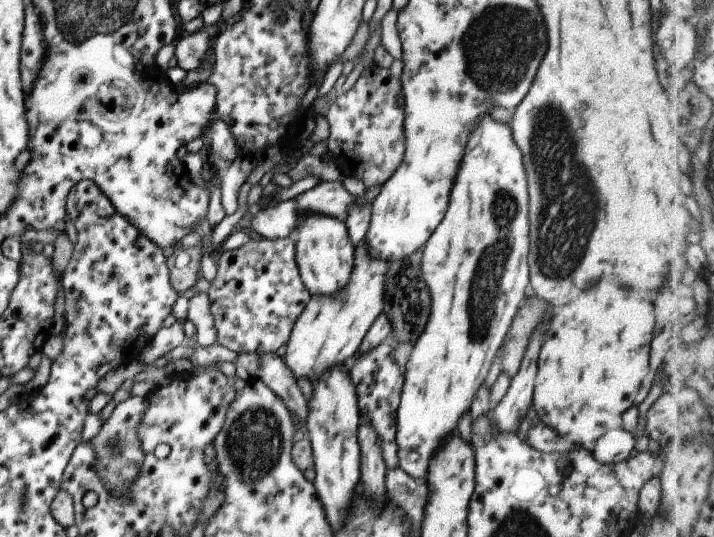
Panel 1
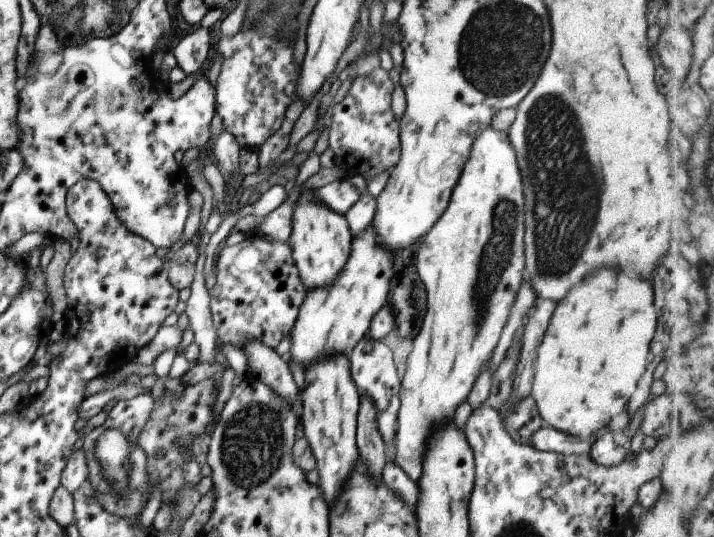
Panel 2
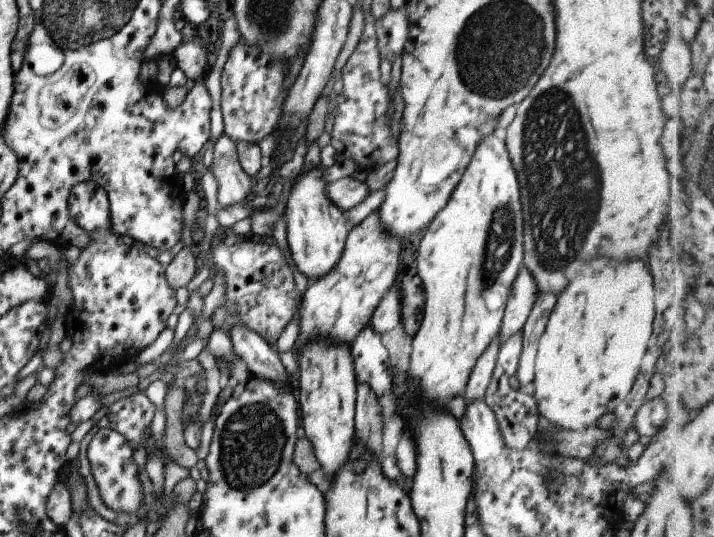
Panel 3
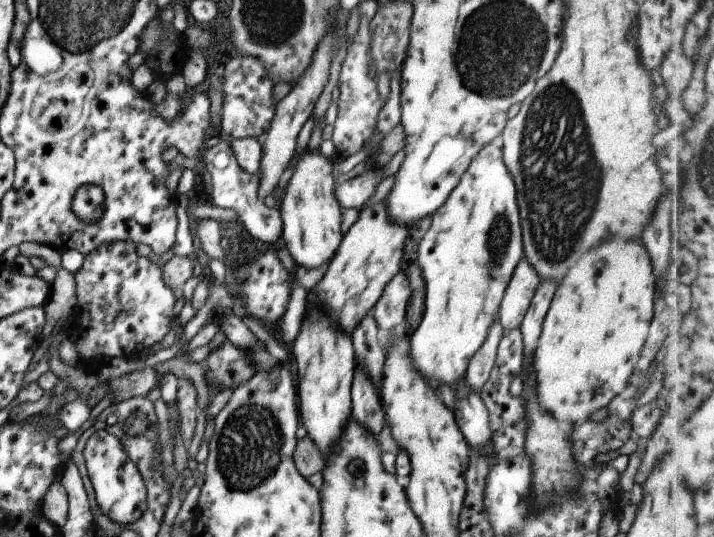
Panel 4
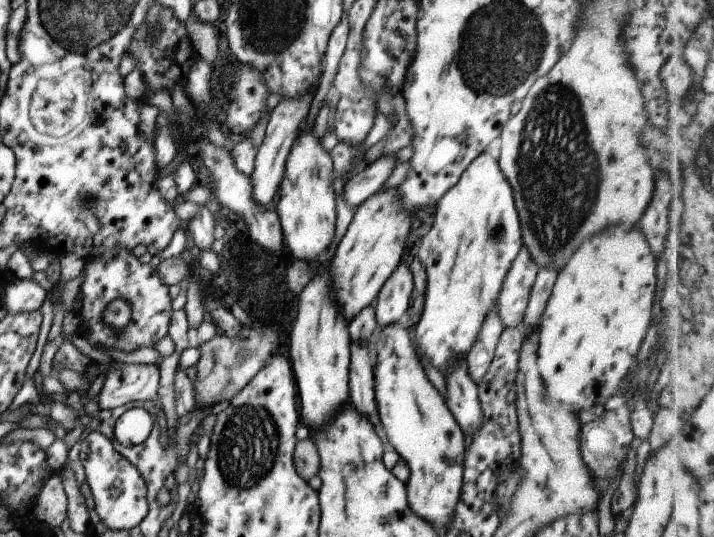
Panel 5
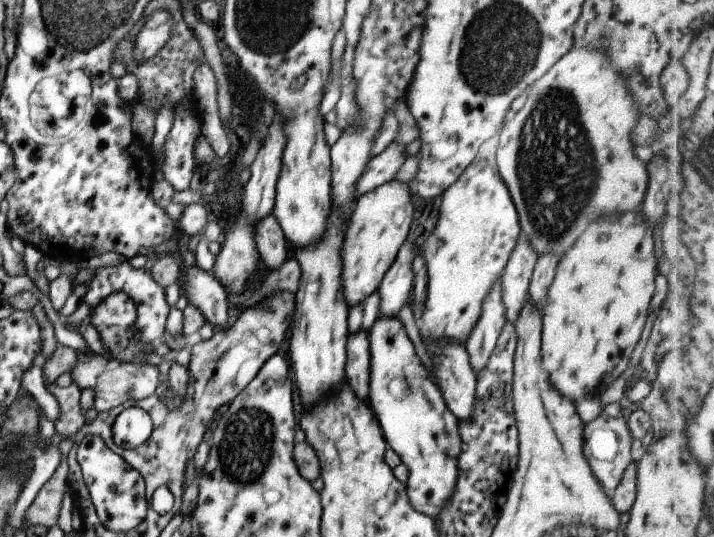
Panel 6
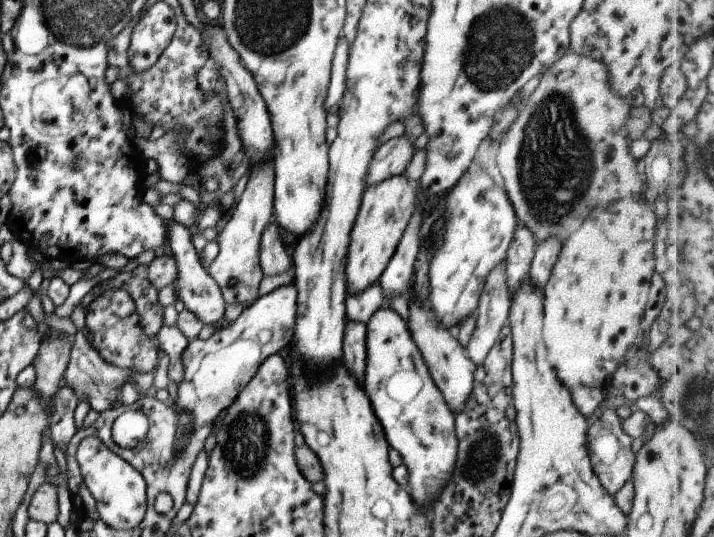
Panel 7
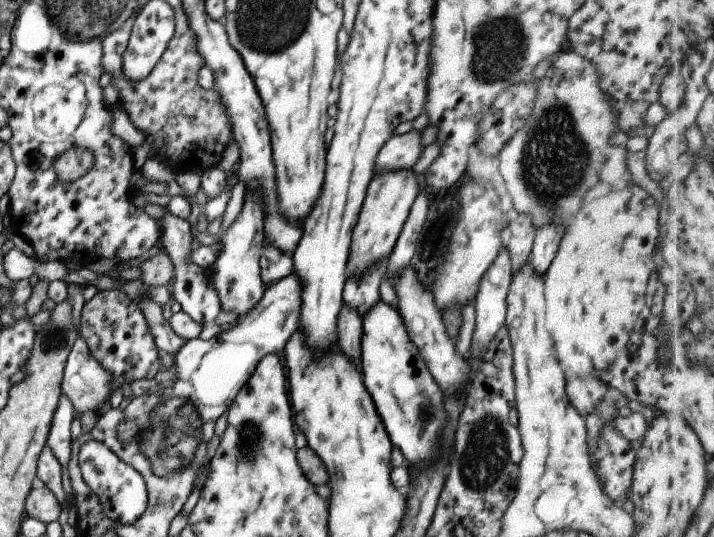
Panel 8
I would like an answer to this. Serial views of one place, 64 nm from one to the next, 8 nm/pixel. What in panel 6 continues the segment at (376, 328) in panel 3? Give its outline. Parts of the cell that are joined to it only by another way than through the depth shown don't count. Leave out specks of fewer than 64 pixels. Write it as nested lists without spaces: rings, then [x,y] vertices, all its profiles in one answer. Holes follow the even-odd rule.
[[[407,238],[403,241],[397,249],[397,254],[391,261],[391,264],[387,267],[387,270],[383,273],[381,280],[379,281],[376,291],[380,296],[380,305],[378,314],[384,317],[395,317],[398,314],[399,308],[405,302],[409,302],[411,299],[411,261],[413,255],[418,253],[418,246],[413,240],[408,241]]]

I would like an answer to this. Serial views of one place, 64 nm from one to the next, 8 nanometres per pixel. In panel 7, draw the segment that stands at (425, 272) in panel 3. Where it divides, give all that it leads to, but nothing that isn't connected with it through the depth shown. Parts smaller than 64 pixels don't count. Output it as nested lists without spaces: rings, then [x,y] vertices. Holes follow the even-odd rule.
[[[469,170],[463,173],[454,186],[447,192],[447,206],[445,206],[445,242],[436,251],[435,255],[429,261],[428,280],[429,293],[427,302],[435,315],[437,322],[450,332],[455,333],[460,320],[471,314],[478,303],[478,298],[483,288],[484,278],[488,276],[490,270],[499,262],[506,258],[506,250],[513,234],[515,214],[511,203],[506,194],[500,192],[493,185],[489,176],[483,171]]]

